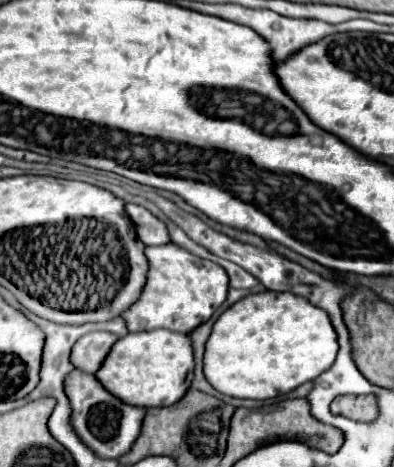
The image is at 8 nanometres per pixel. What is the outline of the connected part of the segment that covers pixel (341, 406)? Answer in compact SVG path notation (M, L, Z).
M346 394L346 396L334 398L334 402L330 404L330 410L332 414L338 414L338 416L372 422L378 416L378 400L374 394L366 394L366 396Z

